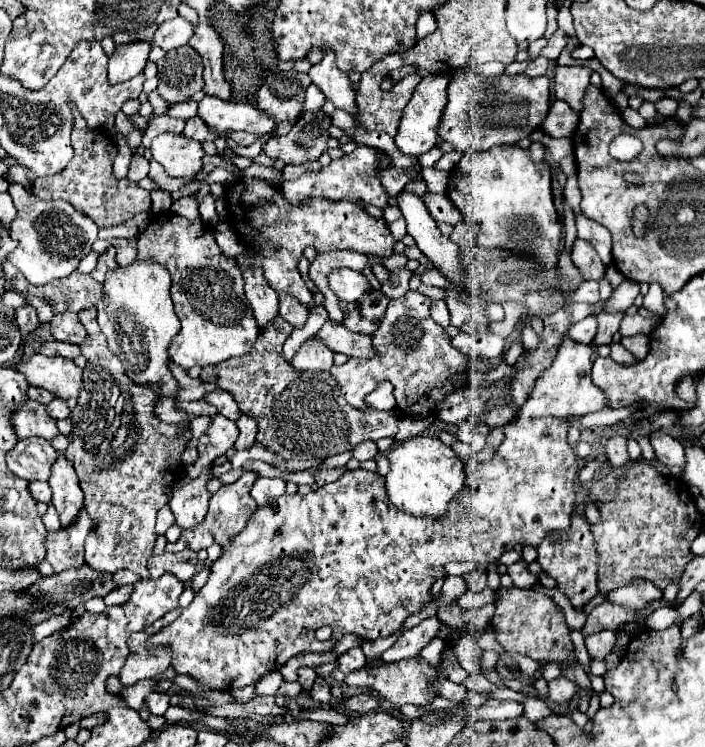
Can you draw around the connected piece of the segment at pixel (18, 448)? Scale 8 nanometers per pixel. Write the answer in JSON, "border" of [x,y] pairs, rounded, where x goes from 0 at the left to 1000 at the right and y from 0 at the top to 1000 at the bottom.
{"border":[[[57,585],[28,588],[9,606],[11,628],[37,644],[68,644],[71,625],[79,620],[79,614],[82,604],[71,596],[71,590]]]}

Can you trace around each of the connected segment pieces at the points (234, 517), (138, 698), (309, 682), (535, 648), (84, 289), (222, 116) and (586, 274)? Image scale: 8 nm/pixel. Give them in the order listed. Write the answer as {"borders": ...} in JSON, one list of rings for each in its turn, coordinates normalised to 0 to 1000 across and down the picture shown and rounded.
{"borders":[[[[349,631],[335,647],[329,649],[315,649],[298,668],[295,688],[292,695],[275,705],[275,708],[267,708],[267,711],[258,711],[255,722],[250,727],[238,727],[235,730],[235,738],[258,738],[258,735],[275,735],[275,738],[284,738],[284,735],[292,735],[298,732],[301,727],[312,727],[315,732],[321,732],[326,727],[326,719],[340,714],[352,695],[357,692],[357,687],[363,684],[363,673],[360,668],[355,665],[355,652],[357,647],[366,641],[366,633],[363,631]]],[[[206,909],[197,912],[187,920],[174,921],[170,929],[184,948],[199,953],[199,945],[201,945],[207,930],[218,925],[221,916],[223,912],[217,909]]],[[[426,893],[423,896],[423,914],[428,917],[428,920],[434,920],[434,922],[440,922],[443,917],[445,917],[445,909],[448,909],[451,904],[448,904],[448,898],[443,896],[443,893]]],[[[735,786],[706,791],[704,823],[698,829],[698,839],[701,839],[701,853],[712,861],[715,871],[735,871],[738,877],[772,888],[791,885],[797,896],[817,888],[814,861],[809,855],[809,842],[800,831],[800,821],[774,794],[746,791]]],[[[105,363],[105,368],[74,379],[68,390],[57,387],[57,398],[74,408],[77,419],[113,419],[145,400],[145,379],[136,379],[128,368]]],[[[292,127],[281,138],[281,157],[295,167],[295,173],[312,178],[321,173],[343,173],[360,181],[383,178],[391,165],[377,151],[366,149],[352,135],[318,135]]],[[[826,320],[814,323],[814,333],[811,333],[811,352],[814,357],[823,363],[823,368],[828,371],[828,376],[851,376],[857,371],[857,352],[851,349],[848,339],[843,336],[843,331]]]]}

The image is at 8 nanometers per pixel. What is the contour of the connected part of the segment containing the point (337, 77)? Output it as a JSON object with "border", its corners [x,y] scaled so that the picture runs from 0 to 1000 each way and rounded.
{"border":[[[462,68],[457,84],[445,87],[437,100],[440,100],[443,111],[462,127],[462,133],[468,133],[474,138],[477,146],[485,146],[505,159],[505,154],[508,154],[505,133],[502,133],[505,124],[499,119],[496,103],[477,90],[477,79],[474,79],[471,68]]]}

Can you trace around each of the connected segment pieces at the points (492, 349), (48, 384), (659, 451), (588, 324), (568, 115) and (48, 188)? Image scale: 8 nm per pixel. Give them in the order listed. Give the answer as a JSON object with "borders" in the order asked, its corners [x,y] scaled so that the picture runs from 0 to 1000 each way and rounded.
{"borders":[[[[650,446],[647,451],[641,451],[641,459],[661,475],[661,481],[667,481],[667,486],[672,486],[672,481],[704,481],[715,473],[715,454],[704,446],[692,446],[684,451]]],[[[51,473],[40,483],[26,483],[20,494],[37,505],[40,515],[68,521],[85,534],[111,531],[116,523],[116,497],[99,481]]],[[[925,577],[922,580],[922,596],[925,596],[925,601],[930,606],[930,614],[936,620],[950,622],[950,625],[956,625],[956,622],[970,625],[973,622],[970,598],[953,582],[948,582],[942,577]]],[[[831,424],[820,432],[811,432],[809,440],[806,440],[806,448],[814,454],[814,456],[823,456],[823,459],[837,459],[843,456],[843,448],[845,448],[845,424]]],[[[786,135],[777,149],[777,157],[769,162],[766,173],[780,183],[786,183],[786,181],[809,183],[817,173],[817,165],[820,165],[817,149],[803,135]]],[[[105,149],[105,170],[102,170],[102,197],[105,210],[94,221],[94,226],[77,237],[57,237],[45,242],[45,258],[60,266],[91,266],[102,272],[111,282],[130,290],[130,296],[142,305],[159,304],[180,296],[201,282],[213,282],[216,266],[213,256],[196,250],[196,245],[182,240],[165,240],[159,232],[162,210],[167,207],[165,189],[148,170],[136,175],[125,175],[122,162],[111,149]]]]}

